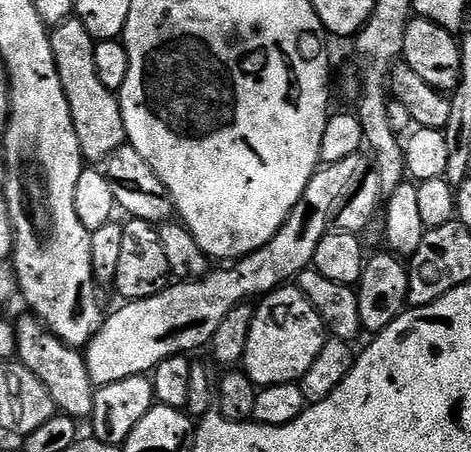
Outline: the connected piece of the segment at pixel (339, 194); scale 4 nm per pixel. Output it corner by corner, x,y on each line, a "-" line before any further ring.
360,152
355,155
347,155
347,159
339,159
339,163
318,167
313,172
311,183
307,183
307,191
303,191
303,195
299,199
299,203
295,203
291,215
287,215
283,227
279,227
276,235
262,249
257,249
248,257
226,264
218,273
210,271
200,279
170,283
159,295
151,295
151,299
125,301
122,309
115,310
110,317
108,314
97,328
97,334
83,349
83,356
87,363
87,375
91,375
91,383
95,387
100,387
119,383
119,379
149,375
159,363
163,363
163,359
189,355
192,354
192,349
197,349
200,345
208,346
213,340
219,323
223,323
223,319
227,319
227,311
253,299
249,297
257,299
266,293
272,293
274,289
288,286
304,269
310,268
315,259
315,247
319,247
325,234
330,232
335,206
350,192
351,186
358,180
356,177
365,169
365,157
366,154

